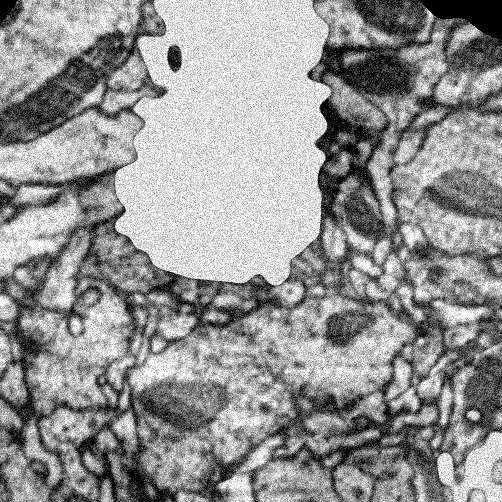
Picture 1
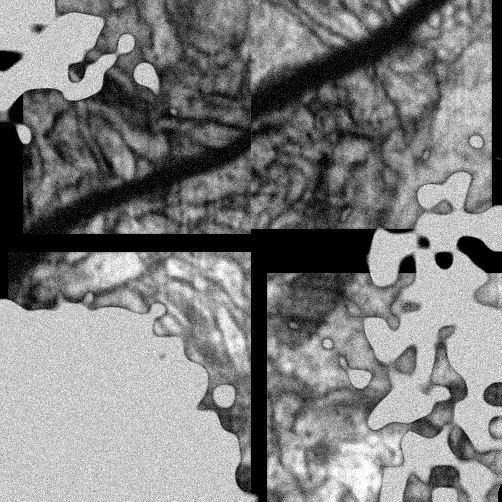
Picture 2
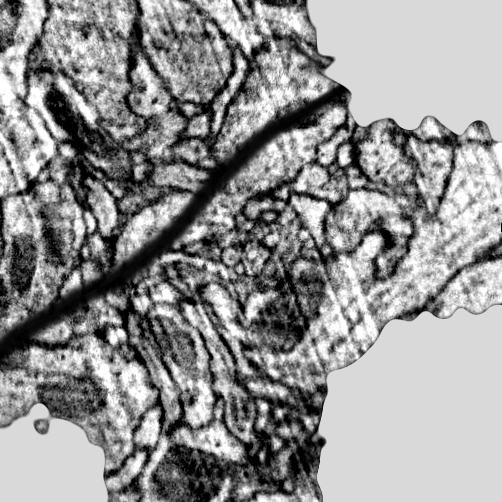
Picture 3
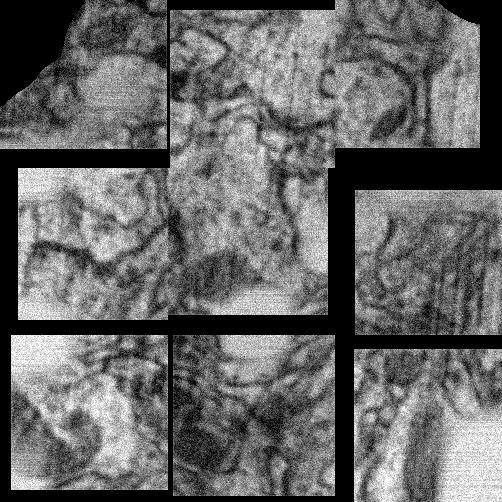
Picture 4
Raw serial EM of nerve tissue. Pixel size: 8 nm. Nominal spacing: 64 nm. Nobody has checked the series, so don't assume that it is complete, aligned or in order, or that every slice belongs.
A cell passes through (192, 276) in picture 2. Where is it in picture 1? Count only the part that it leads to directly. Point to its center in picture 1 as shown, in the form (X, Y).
(362, 262)

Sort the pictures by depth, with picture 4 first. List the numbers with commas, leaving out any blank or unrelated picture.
4, 1, 3, 2

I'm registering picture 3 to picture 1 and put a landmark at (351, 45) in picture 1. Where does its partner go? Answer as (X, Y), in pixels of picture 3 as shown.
(241, 501)

